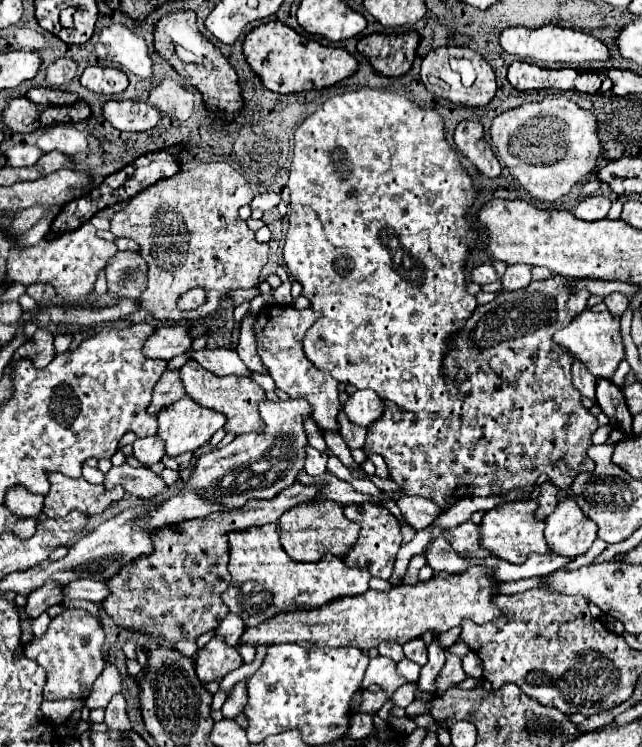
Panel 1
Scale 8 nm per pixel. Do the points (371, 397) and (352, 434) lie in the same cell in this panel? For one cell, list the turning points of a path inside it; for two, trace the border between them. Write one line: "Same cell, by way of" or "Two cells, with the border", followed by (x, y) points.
Two cells, with the border (342, 411), (345, 411), (347, 418), (349, 418), (349, 420), (353, 422), (353, 424), (358, 424), (359, 426), (362, 426), (363, 428), (367, 429)

